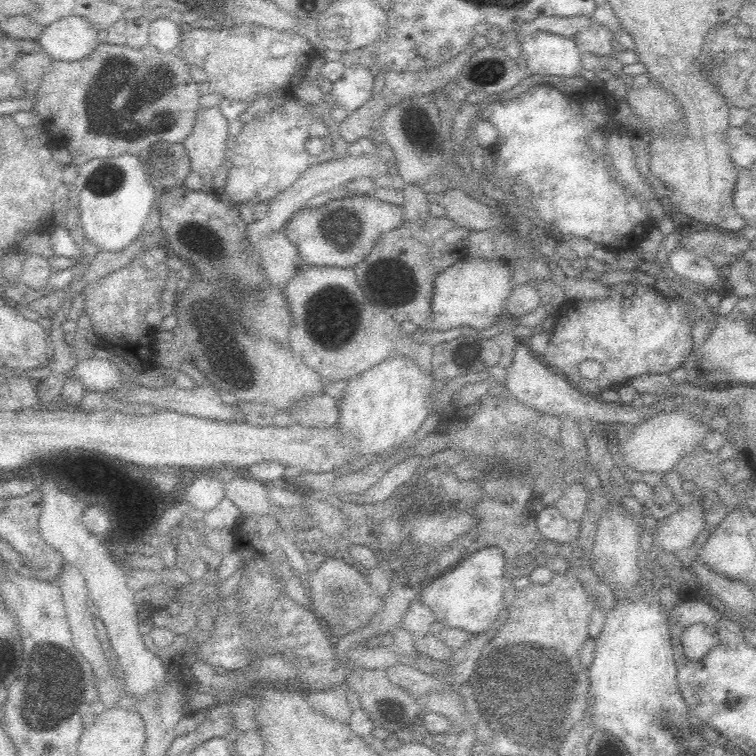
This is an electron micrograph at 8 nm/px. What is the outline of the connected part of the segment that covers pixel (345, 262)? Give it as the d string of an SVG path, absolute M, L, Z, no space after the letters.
M356 194L298 212L285 224L283 232L297 248L306 266L356 266L370 254L376 241L404 221L404 207L378 200L368 194Z

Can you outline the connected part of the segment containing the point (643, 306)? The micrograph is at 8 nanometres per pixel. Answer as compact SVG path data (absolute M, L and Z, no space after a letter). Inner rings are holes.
M618 284L610 286L610 292L598 300L577 300L570 301L567 305L565 299L552 297L555 324L550 330L550 339L547 349L543 352L543 363L552 372L563 375L576 390L584 394L592 394L600 397L605 389L625 385L630 378L641 374L662 374L672 372L681 366L687 367L688 360L696 347L696 338L691 330L698 322L695 315L695 308L690 303L682 301L680 294L669 295L660 292L654 286L642 288L635 284ZM634 288L635 295L632 297L630 308L624 308L620 290ZM584 360L598 360L602 365L602 374L597 377L581 377L579 365Z

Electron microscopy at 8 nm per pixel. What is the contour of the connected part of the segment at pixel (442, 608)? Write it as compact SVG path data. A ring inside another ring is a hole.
M486 547L472 553L468 560L459 562L444 576L425 586L418 600L431 608L433 621L448 628L462 628L466 632L480 634L492 628L498 614L504 608L504 586L506 586L506 561L498 547Z

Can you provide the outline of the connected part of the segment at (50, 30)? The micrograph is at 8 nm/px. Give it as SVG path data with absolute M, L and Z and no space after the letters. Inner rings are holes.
M72 15L46 26L37 41L54 60L82 60L98 46L98 32L88 17Z

